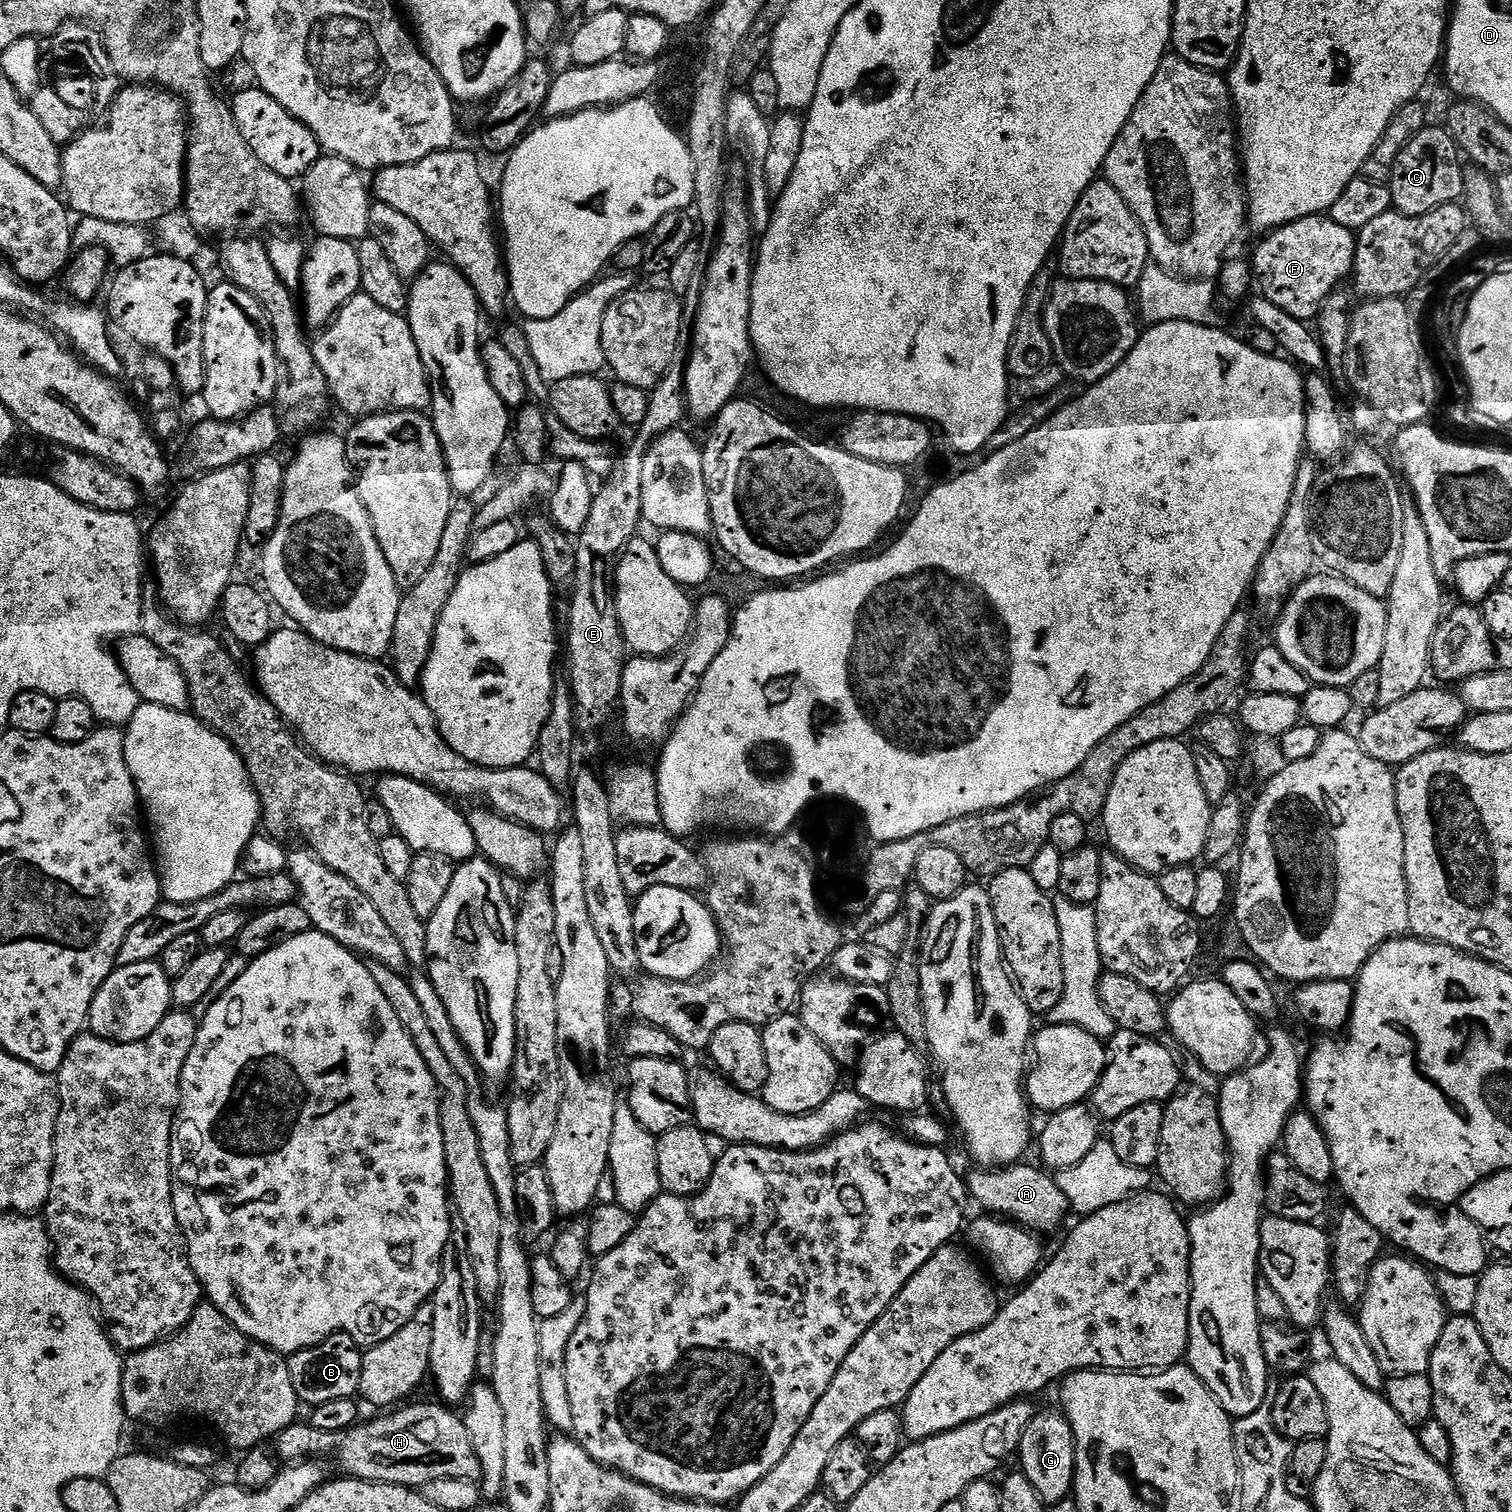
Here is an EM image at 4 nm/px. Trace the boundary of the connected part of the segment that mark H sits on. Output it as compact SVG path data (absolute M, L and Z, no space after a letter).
M443 1403L436 1404L412 1404L409 1408L400 1406L391 1414L380 1414L377 1420L369 1424L357 1423L355 1428L349 1428L346 1432L323 1432L312 1427L308 1422L297 1422L280 1435L275 1437L274 1451L281 1461L303 1462L313 1458L324 1458L333 1452L345 1477L357 1480L369 1480L370 1482L390 1482L401 1484L407 1488L423 1489L430 1482L438 1482L438 1478L466 1478L479 1481L480 1459L474 1450L474 1442L470 1442L470 1434L466 1434L466 1426L459 1415L456 1416L451 1407Z

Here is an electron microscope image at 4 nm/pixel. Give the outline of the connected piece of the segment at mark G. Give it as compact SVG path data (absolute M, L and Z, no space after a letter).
M1053 1408L1037 1411L1030 1426L1026 1426L1018 1449L1019 1471L1030 1478L1045 1506L1069 1499L1076 1482L1076 1439L1063 1411Z

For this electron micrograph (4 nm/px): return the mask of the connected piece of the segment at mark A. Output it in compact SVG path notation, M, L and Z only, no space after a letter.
M1017 1162L1004 1166L976 1166L972 1173L967 1173L969 1197L985 1213L997 1218L1007 1218L1019 1222L1037 1233L1056 1232L1070 1216L1068 1194L1064 1191L1059 1179L1043 1167Z

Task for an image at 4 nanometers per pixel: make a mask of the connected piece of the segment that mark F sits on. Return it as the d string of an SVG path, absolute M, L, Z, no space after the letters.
M1331 215L1307 216L1281 228L1273 228L1250 256L1254 280L1260 283L1259 295L1303 322L1315 321L1322 302L1337 291L1344 279L1353 275L1356 267L1357 233L1338 226Z

